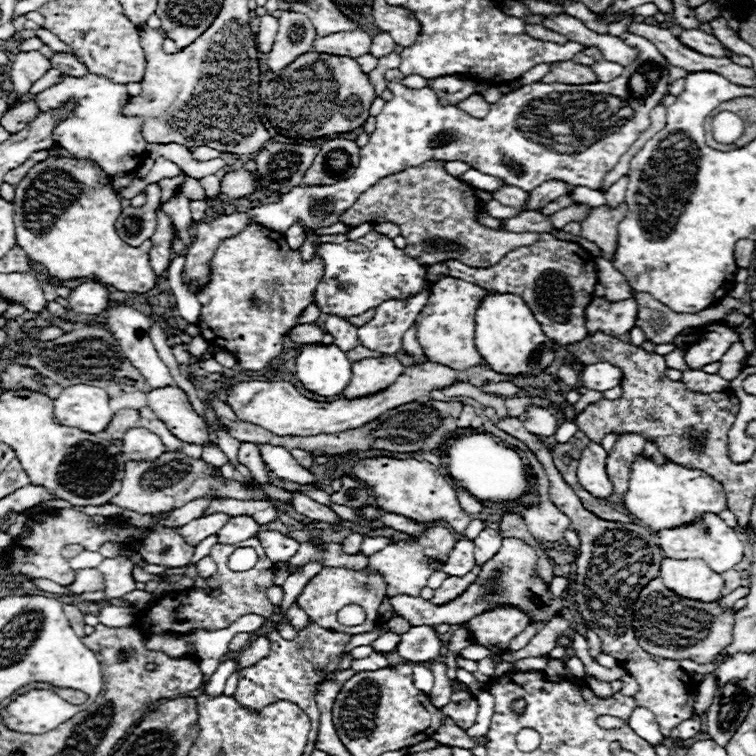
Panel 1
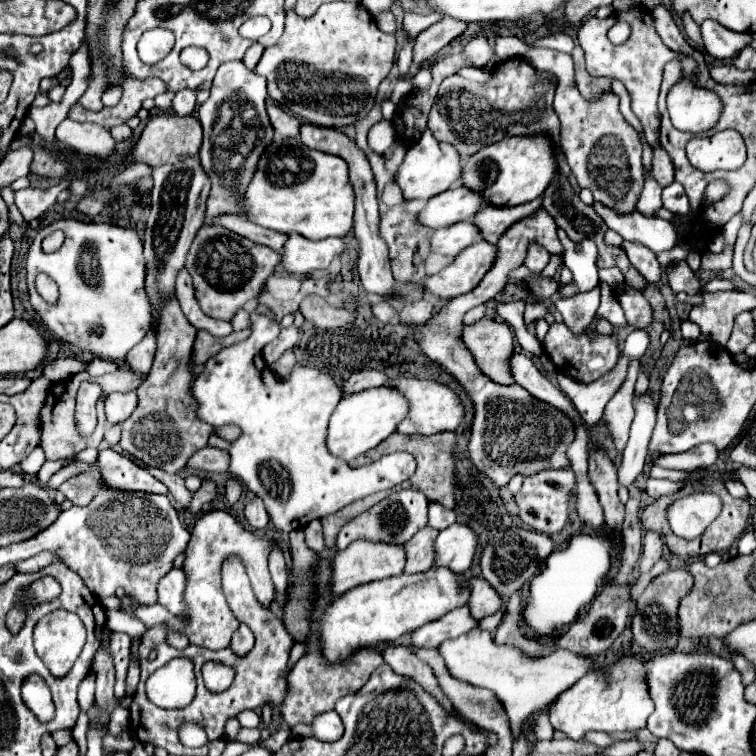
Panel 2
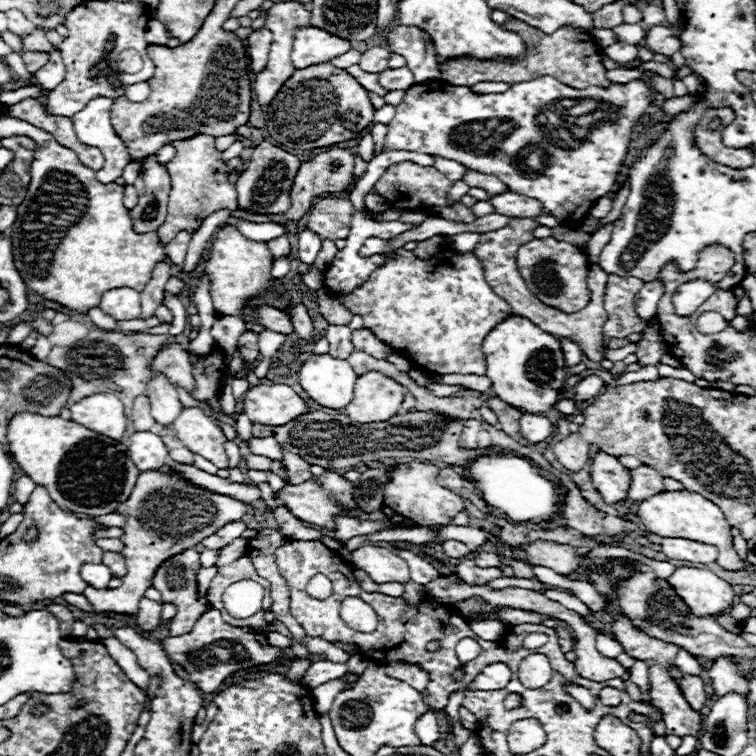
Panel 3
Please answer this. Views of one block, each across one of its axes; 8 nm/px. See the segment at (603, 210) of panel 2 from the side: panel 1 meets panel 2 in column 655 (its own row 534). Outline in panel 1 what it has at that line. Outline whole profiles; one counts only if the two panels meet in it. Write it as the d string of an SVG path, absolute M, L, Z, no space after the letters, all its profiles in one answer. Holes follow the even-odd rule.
M232 516L216 534L220 544L236 544L252 538L258 532L258 522L252 516Z

